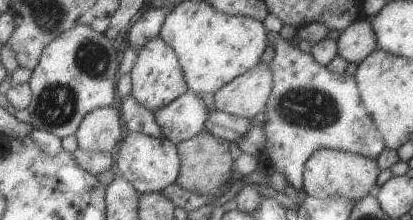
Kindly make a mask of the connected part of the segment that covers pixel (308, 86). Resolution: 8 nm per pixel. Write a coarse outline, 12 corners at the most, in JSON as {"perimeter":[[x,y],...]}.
{"perimeter":[[270,33],[265,166],[302,190],[322,147],[387,141],[354,75]]}

